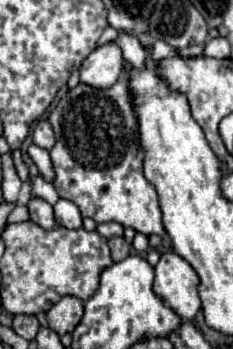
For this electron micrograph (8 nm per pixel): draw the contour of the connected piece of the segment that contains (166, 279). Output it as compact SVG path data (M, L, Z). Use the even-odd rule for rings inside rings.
M166 251L154 267L154 273L154 293L166 307L180 315L182 321L190 321L202 305L198 297L198 275L194 269L174 251Z

